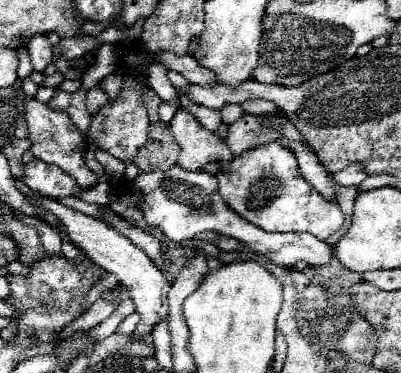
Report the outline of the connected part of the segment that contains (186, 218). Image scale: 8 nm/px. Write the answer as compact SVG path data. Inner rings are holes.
M174 166L166 172L140 174L138 180L134 182L118 184L118 190L122 194L132 190L130 194L136 200L136 204L142 208L146 224L158 226L174 242L182 242L186 238L194 238L204 230L212 230L244 242L252 252L262 254L270 262L286 268L296 266L296 262L306 262L310 266L326 266L334 258L334 250L326 242L318 240L308 232L286 232L286 234L264 232L262 228L240 218L232 208L226 206L226 202L218 192L216 176L208 172L188 172Z

